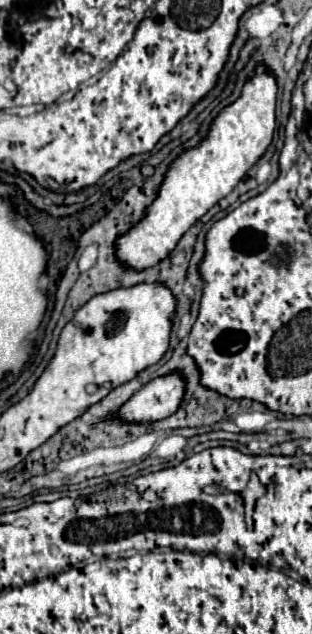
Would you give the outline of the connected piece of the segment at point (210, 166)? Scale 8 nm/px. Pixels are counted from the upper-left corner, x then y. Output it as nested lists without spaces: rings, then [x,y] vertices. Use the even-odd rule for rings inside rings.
[[[258,67],[256,75],[244,85],[238,101],[228,105],[212,123],[208,137],[194,149],[182,153],[168,169],[156,201],[150,205],[146,217],[134,225],[126,235],[116,241],[120,255],[128,267],[152,267],[168,255],[180,237],[222,197],[226,197],[248,169],[264,155],[274,137],[274,107],[276,107],[276,81]]]

